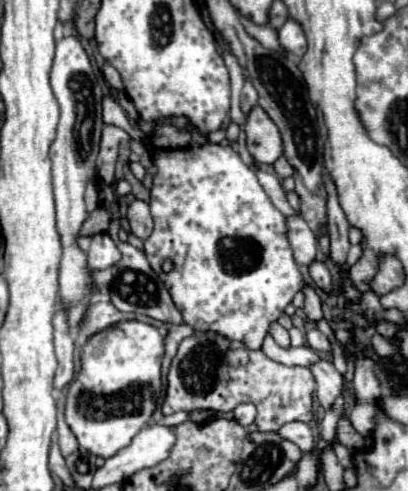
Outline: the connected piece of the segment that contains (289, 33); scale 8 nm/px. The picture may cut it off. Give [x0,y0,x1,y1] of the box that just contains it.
[278,18,306,58]

